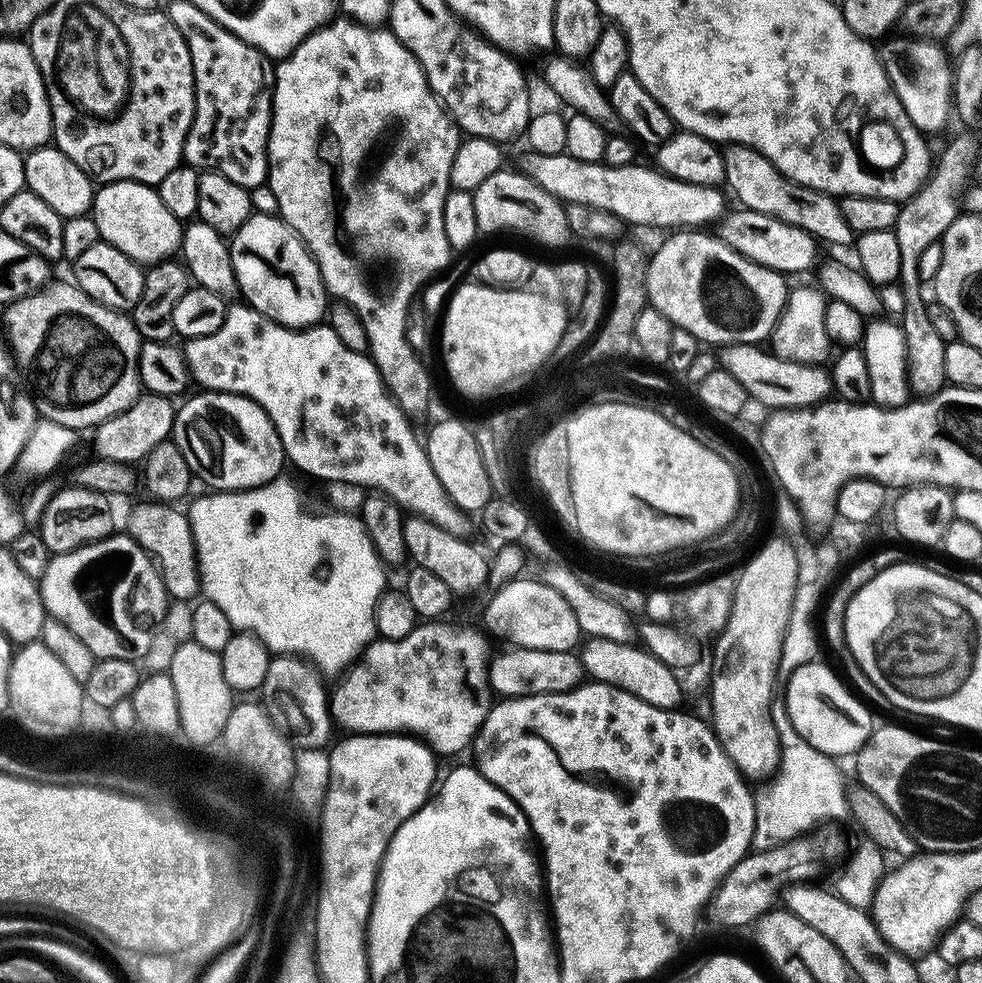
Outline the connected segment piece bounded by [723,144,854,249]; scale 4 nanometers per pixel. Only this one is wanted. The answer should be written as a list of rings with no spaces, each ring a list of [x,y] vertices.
[[[732,144],[723,149],[724,184],[727,191],[736,195],[741,209],[766,214],[770,218],[778,218],[790,226],[798,226],[798,230],[806,230],[821,245],[833,244],[836,248],[851,249],[854,234],[850,226],[846,226],[846,218],[842,218],[840,201],[826,192],[802,186],[790,178],[786,178],[758,150],[747,148],[745,144]]]

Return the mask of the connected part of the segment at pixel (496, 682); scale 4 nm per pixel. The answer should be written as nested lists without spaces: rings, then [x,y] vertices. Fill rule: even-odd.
[[[509,647],[509,652],[500,652],[491,657],[487,665],[488,686],[497,697],[515,698],[537,696],[551,692],[568,692],[585,679],[586,673],[579,657],[573,652],[555,652],[552,649]]]

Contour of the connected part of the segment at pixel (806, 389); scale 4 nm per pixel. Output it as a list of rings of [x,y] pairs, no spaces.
[[[730,344],[721,347],[718,352],[719,367],[728,371],[755,403],[757,400],[765,404],[768,410],[814,408],[833,395],[832,374],[827,367],[783,360],[771,351],[763,352],[762,349],[755,344]]]

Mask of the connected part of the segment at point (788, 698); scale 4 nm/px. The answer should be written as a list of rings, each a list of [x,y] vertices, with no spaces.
[[[813,662],[800,665],[787,677],[788,685],[784,688],[784,698],[782,704],[788,711],[790,722],[793,729],[797,731],[806,743],[817,748],[820,752],[831,758],[841,758],[840,756],[851,757],[859,752],[860,747],[868,741],[869,736],[874,731],[872,716],[868,713],[868,708],[836,677],[836,672],[832,668],[827,668],[821,662]]]

